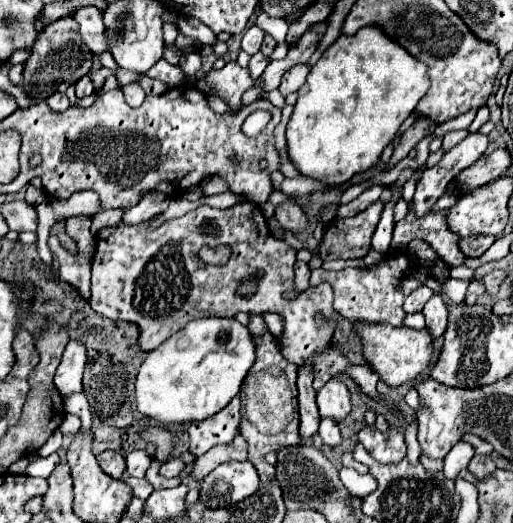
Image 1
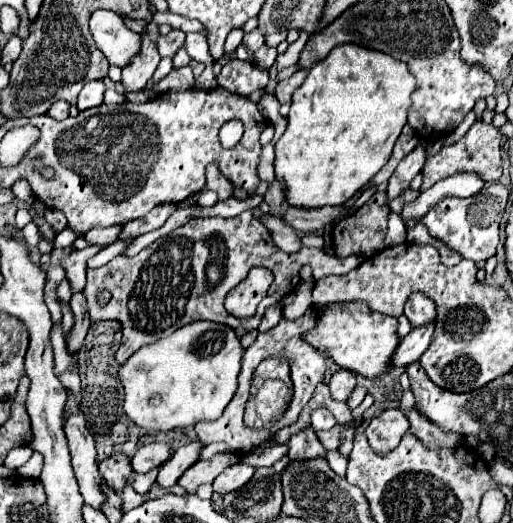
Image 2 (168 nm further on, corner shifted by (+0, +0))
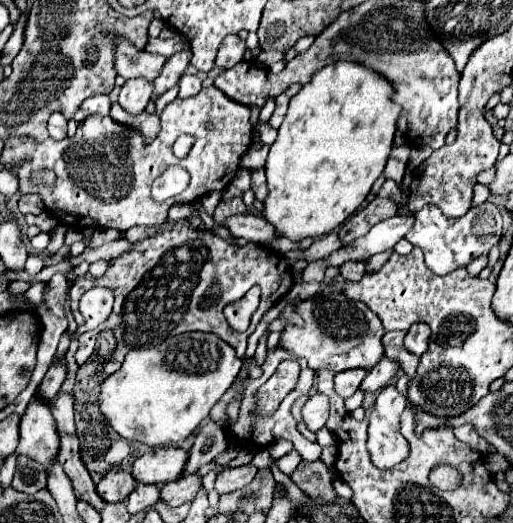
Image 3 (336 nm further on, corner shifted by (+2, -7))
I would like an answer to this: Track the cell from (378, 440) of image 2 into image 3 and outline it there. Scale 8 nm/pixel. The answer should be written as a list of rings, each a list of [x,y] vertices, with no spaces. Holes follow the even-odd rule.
[[[387,385],[377,395],[369,417],[367,451],[379,469],[391,469],[409,457],[409,443],[399,431],[399,415],[405,405],[405,397],[393,385]]]

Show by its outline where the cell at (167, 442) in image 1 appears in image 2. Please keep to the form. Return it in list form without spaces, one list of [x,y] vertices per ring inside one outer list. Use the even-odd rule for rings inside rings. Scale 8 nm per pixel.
[[[153,468],[153,470],[149,470],[147,474],[135,474],[133,488],[135,488],[139,494],[147,494],[149,488],[151,488],[151,484],[153,484],[155,478],[157,478],[157,472],[159,472],[159,468]]]

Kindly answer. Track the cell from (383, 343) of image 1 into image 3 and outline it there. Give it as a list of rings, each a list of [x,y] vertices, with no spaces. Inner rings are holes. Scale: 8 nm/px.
[[[325,291],[317,297],[311,297],[307,301],[301,301],[295,311],[305,321],[299,325],[285,325],[279,337],[281,349],[289,351],[295,357],[307,359],[309,367],[313,371],[325,367],[329,371],[347,371],[347,369],[373,369],[379,359],[383,357],[383,345],[381,337],[385,333],[381,319],[361,301],[353,301],[345,297],[341,291]]]

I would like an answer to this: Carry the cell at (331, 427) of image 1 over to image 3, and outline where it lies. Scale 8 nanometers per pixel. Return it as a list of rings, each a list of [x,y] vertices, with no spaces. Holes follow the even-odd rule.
[[[311,393],[307,403],[303,405],[303,421],[315,433],[325,427],[329,419],[329,399],[323,393]]]

